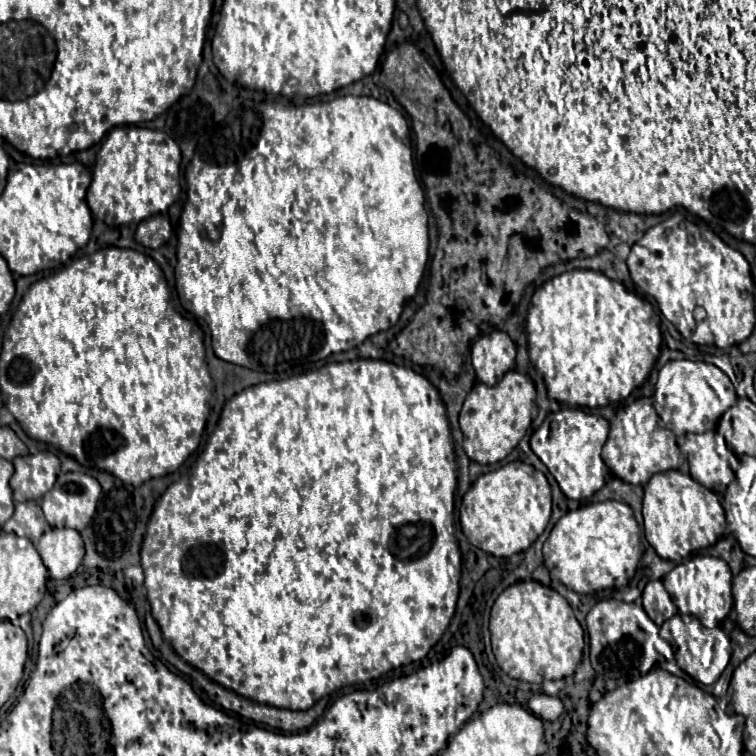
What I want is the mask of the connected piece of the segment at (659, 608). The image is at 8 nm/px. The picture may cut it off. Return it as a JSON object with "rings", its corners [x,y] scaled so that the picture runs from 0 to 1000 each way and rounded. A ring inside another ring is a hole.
{"rings":[[[873,767],[854,772],[852,786],[849,786],[849,802],[857,810],[857,815],[862,815],[862,820],[868,820],[870,828],[876,828],[876,823],[889,817],[892,812],[897,812],[897,804],[892,802],[889,791],[884,788],[884,783],[878,780]]]}

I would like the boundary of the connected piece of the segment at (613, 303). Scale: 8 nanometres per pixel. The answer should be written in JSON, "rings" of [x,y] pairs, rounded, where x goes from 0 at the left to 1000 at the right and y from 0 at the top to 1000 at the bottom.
{"rings":[[[757,357],[717,376],[704,392],[704,405],[696,418],[696,442],[701,476],[717,492],[725,524],[735,532],[770,540],[804,537],[831,526],[839,513],[857,501],[874,466],[876,443],[862,418],[865,407],[857,397],[831,386],[823,373],[807,370],[796,360]]]}

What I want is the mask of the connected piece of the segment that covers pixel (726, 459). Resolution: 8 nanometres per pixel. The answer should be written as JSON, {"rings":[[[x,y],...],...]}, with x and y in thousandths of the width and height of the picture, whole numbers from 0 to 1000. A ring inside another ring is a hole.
{"rings":[[[947,570],[907,574],[901,597],[911,614],[913,630],[947,653],[960,648],[979,616],[978,606]]]}

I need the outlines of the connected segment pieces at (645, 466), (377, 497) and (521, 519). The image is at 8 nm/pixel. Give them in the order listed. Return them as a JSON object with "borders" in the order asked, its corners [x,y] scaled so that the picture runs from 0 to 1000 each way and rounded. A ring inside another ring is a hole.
{"borders":[[[[847,526],[823,540],[807,563],[807,577],[796,593],[796,608],[802,611],[802,616],[831,640],[854,643],[865,627],[898,618],[901,599],[894,577],[880,565],[862,533],[862,526]]],[[[476,474],[466,479],[439,479],[378,503],[331,511],[299,529],[294,545],[296,553],[291,550],[278,585],[262,603],[254,622],[214,653],[196,688],[185,735],[193,759],[190,775],[196,796],[209,825],[201,815],[193,815],[193,833],[214,870],[262,905],[280,929],[291,931],[302,942],[352,958],[362,966],[394,968],[415,958],[415,952],[429,942],[429,929],[421,926],[452,910],[452,905],[495,899],[524,881],[561,870],[582,847],[601,815],[611,737],[599,697],[604,616],[590,540],[577,512],[560,496],[511,476]]],[[[675,611],[653,624],[638,627],[611,659],[608,690],[622,720],[656,735],[672,738],[693,730],[725,696],[730,651],[722,630],[701,614]]]]}

